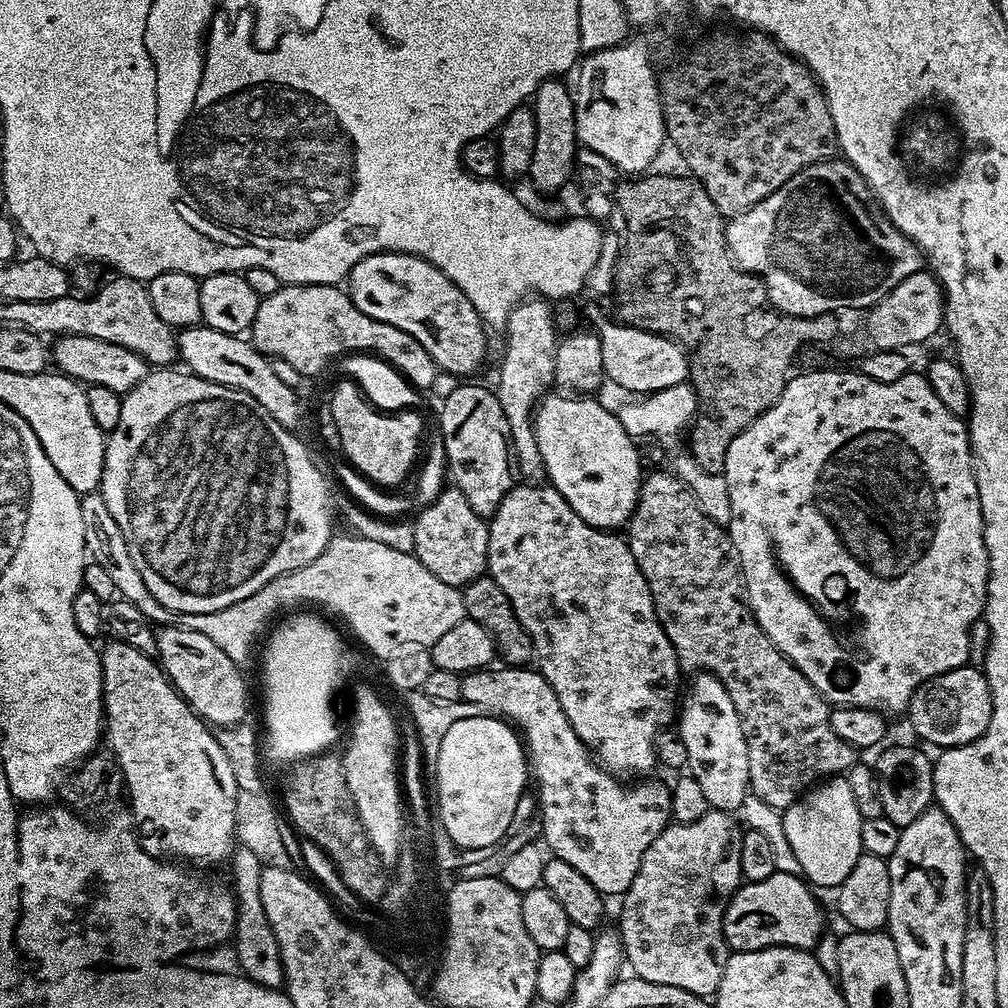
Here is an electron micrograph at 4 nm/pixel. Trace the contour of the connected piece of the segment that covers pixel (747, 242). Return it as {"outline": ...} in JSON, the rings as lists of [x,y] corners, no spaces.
{"outline":[[[843,158],[820,160],[817,164],[798,170],[798,174],[794,174],[794,178],[790,178],[782,187],[774,190],[774,194],[770,194],[750,210],[731,217],[724,229],[724,240],[728,243],[728,252],[740,269],[759,276],[760,281],[766,286],[770,302],[787,316],[817,316],[823,312],[839,313],[840,308],[867,310],[873,304],[877,304],[883,296],[890,294],[890,290],[894,290],[894,286],[898,286],[902,278],[910,278],[910,274],[921,271],[922,268],[922,253],[919,246],[893,226],[888,217],[874,203],[872,191],[868,189],[868,183],[864,181],[862,174],[858,174],[858,170],[854,170],[854,166]]]}

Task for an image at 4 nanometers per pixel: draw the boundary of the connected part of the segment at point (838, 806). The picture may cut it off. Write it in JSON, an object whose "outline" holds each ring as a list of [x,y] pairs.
{"outline":[[[843,775],[833,776],[817,783],[800,796],[790,807],[783,809],[786,841],[790,842],[790,850],[794,850],[794,858],[798,858],[800,876],[809,885],[820,888],[839,889],[840,883],[854,870],[854,862],[864,852],[862,846],[862,805],[854,798],[854,790]]]}

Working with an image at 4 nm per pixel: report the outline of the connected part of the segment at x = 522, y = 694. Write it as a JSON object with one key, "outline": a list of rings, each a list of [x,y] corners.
{"outline":[[[532,666],[496,667],[463,673],[460,699],[495,709],[522,733],[530,772],[534,784],[540,787],[538,822],[544,827],[547,851],[555,859],[570,862],[605,897],[623,897],[638,874],[650,842],[672,820],[671,787],[660,780],[648,780],[652,778],[637,779],[640,781],[629,788],[619,784],[619,779],[600,767],[574,734],[558,694],[542,673]]]}

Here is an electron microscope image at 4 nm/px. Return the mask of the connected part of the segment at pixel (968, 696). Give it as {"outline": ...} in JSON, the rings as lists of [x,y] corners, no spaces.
{"outline":[[[967,664],[928,679],[912,692],[906,717],[922,740],[937,748],[966,745],[977,740],[989,725],[993,712],[992,691],[983,671]]]}

